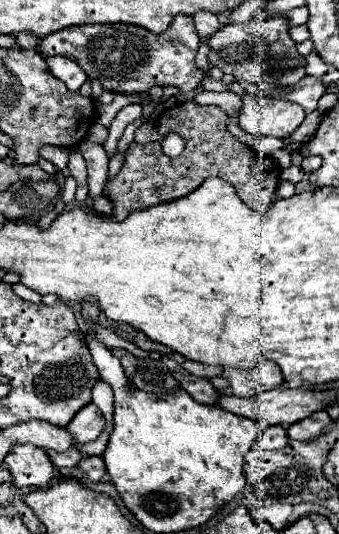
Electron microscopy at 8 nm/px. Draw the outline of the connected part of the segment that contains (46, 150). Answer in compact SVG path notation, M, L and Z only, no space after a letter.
M47 146L43 147L39 154L42 158L51 161L56 166L58 171L63 170L68 164L69 151L66 148Z

